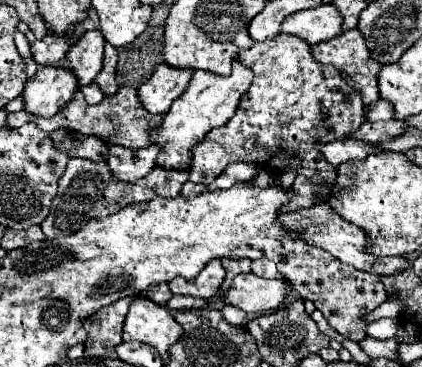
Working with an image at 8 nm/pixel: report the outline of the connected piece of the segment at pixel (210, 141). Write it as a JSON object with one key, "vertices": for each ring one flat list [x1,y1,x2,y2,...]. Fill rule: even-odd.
{"vertices":[[280,33,274,39,266,39,262,43,254,43,250,49,240,51,238,59,254,71,254,81,250,89,242,95,242,103,236,109,236,115,222,127,212,129,198,145,194,145,192,151,192,165,190,165,190,181,194,183,212,183,228,163,234,161,262,161,268,169,278,169,282,173,296,169,296,173,302,173,312,179,314,185,326,183,318,193,318,201,324,201,330,193,330,185,334,185,336,169,322,159,322,155,316,149,316,141,334,141,334,139,346,139,350,131,358,129,364,121,362,113,362,97,358,91,354,91,342,75,338,75,336,67,322,65,314,59,310,51,310,43,304,39,298,39,296,35]]}

